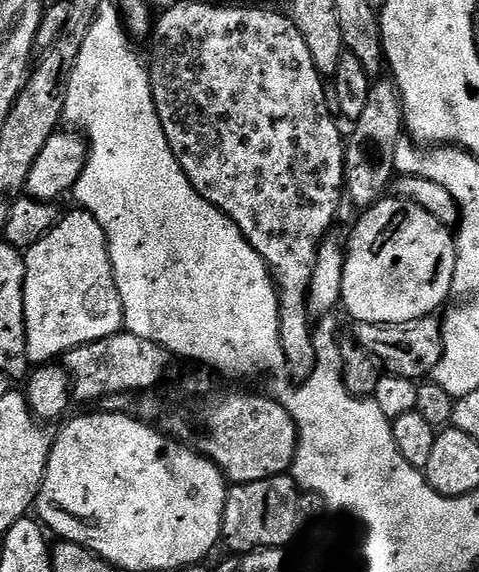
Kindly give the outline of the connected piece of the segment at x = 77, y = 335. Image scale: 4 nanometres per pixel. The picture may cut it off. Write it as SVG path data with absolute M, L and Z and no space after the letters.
M76 210L70 215L62 214L57 224L25 255L25 344L33 365L44 365L79 345L111 337L125 326L105 230L90 211Z

